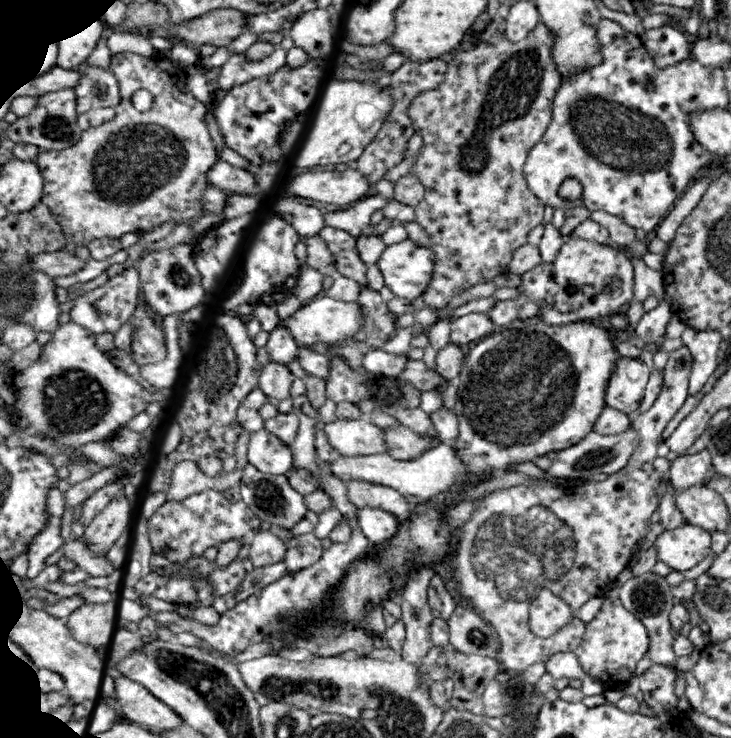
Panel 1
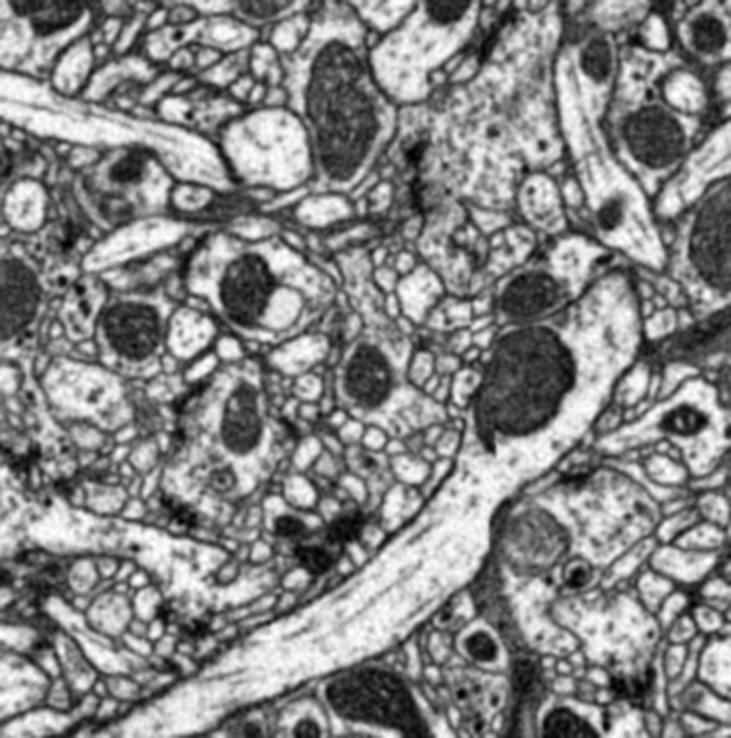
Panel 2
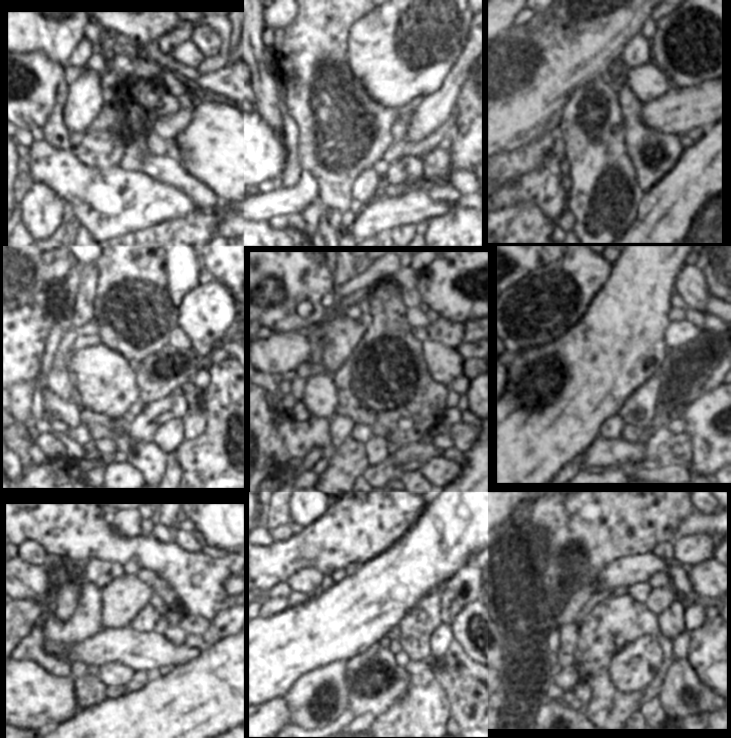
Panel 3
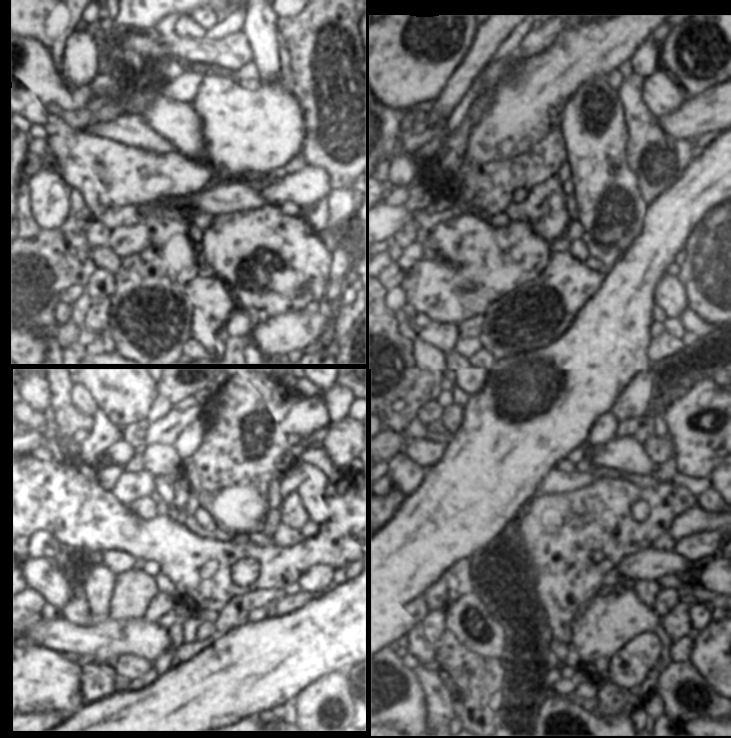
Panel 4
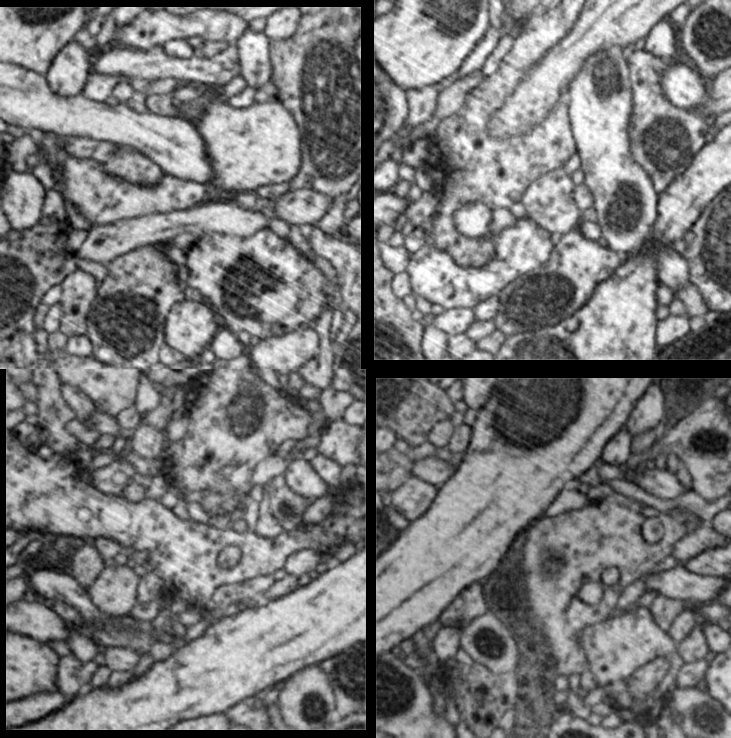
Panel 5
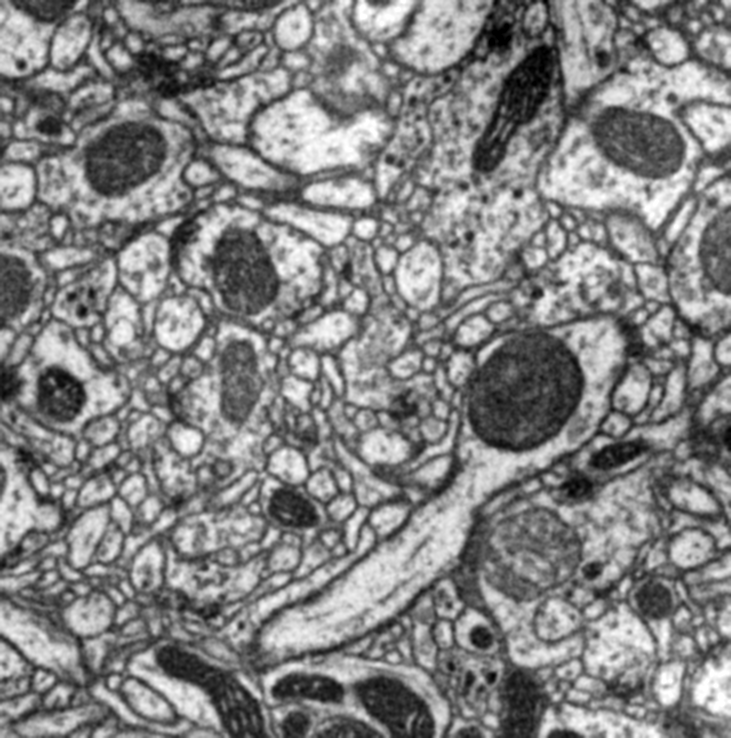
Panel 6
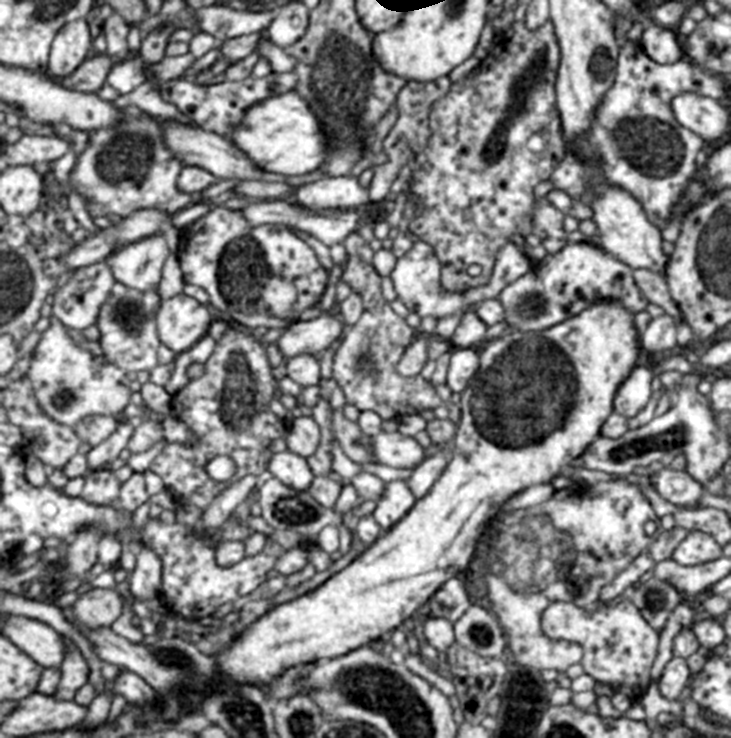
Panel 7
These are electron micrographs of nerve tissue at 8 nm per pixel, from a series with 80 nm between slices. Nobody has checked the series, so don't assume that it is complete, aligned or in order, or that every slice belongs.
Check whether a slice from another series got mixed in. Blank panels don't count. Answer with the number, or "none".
none

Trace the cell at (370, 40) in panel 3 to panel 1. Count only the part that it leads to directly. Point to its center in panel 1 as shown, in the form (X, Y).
(442, 1)

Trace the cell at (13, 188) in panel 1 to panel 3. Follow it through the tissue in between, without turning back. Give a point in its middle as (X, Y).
(41, 209)

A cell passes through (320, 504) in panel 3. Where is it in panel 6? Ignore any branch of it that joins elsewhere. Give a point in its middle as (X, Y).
(289, 464)

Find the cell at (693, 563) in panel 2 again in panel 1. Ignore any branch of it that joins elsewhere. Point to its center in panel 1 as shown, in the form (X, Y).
(726, 567)

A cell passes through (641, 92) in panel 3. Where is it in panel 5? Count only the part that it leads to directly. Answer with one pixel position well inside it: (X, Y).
(685, 88)

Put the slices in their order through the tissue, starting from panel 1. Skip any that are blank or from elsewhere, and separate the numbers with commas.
1, 6, 7, 2, 5, 4, 3

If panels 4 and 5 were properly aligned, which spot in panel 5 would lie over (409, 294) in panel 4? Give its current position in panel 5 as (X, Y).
(421, 278)

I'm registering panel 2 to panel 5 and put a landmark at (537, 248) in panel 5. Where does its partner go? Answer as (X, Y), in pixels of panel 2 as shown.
(527, 245)

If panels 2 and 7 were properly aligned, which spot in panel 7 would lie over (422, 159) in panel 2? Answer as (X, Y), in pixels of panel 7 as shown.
(420, 146)

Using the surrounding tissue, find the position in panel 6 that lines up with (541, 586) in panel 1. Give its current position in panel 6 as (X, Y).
(546, 588)

